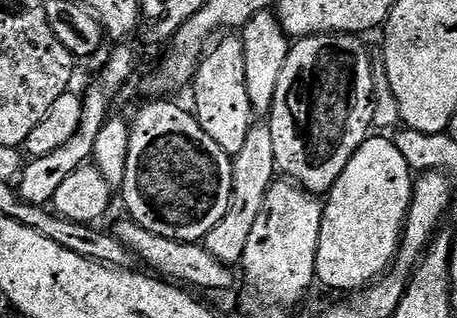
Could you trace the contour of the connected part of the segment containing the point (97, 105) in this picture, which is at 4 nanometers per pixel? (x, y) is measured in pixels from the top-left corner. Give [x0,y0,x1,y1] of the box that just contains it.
[17,89,112,207]

